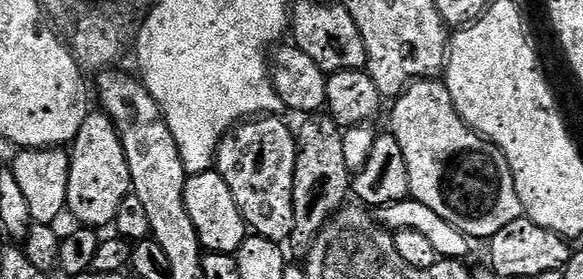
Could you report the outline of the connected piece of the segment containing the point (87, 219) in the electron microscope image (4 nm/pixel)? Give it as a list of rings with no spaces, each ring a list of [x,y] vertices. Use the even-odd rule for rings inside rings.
[[[103,110],[89,111],[82,122],[82,130],[70,145],[70,170],[68,171],[67,211],[81,225],[104,230],[111,225],[118,214],[118,205],[122,198],[129,196],[132,190],[130,166],[126,162],[126,150],[114,122]]]

